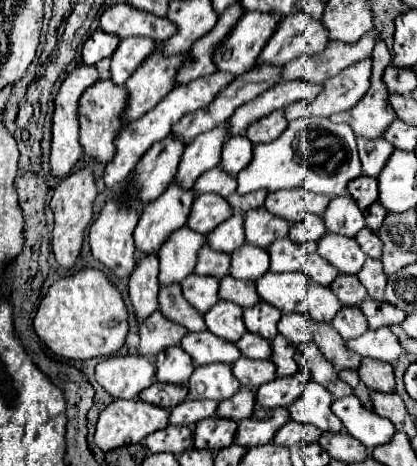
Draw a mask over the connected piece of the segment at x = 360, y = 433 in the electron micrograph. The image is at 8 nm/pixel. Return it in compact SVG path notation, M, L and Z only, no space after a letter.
M355 395L333 401L333 413L343 421L345 429L367 449L385 445L395 435L393 423L373 411L367 411Z

